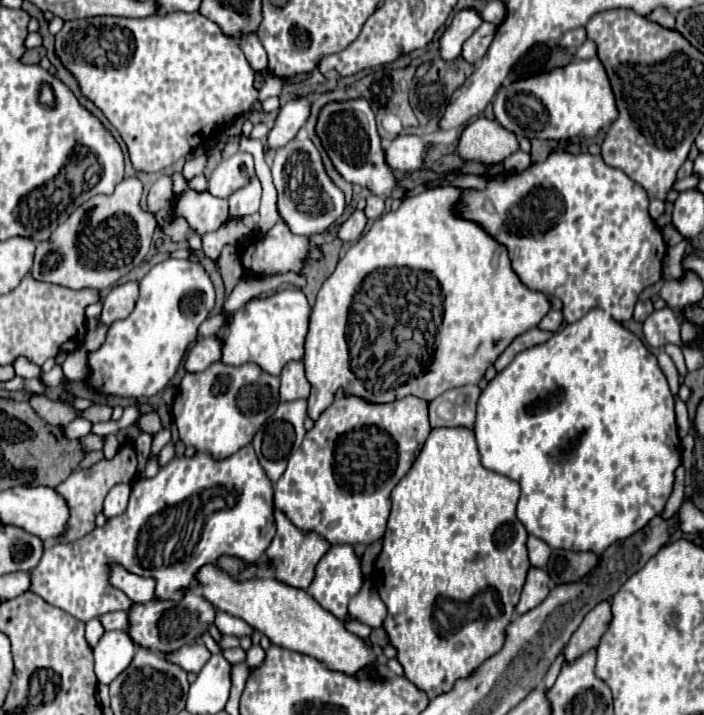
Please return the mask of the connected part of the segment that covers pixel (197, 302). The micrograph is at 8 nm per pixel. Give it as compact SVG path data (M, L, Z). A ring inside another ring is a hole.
M166 259L154 265L140 281L140 299L134 311L126 319L114 321L110 325L104 345L88 355L88 365L90 365L88 385L100 393L130 397L130 399L152 397L158 391L162 391L168 385L168 381L174 377L178 365L182 363L188 345L196 341L198 325L214 309L214 299L216 299L214 285L200 263L190 259Z

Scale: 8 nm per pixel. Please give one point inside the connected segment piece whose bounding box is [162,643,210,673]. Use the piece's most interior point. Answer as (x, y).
(193, 658)

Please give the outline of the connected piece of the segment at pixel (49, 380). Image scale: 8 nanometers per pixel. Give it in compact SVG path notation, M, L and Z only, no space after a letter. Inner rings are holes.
M57 364L49 372L42 373L41 375L42 382L48 387L57 386L62 378L62 368Z

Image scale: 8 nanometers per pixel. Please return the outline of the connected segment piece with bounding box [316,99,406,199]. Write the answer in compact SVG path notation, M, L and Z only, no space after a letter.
M366 99L328 103L318 117L316 131L322 139L322 145L328 151L334 167L340 171L340 175L346 181L366 187L374 195L384 195L388 199L404 199L406 189L398 187L394 171L392 171L392 167L388 167L388 163L384 159L384 147L382 147L380 135L376 131L374 113Z

